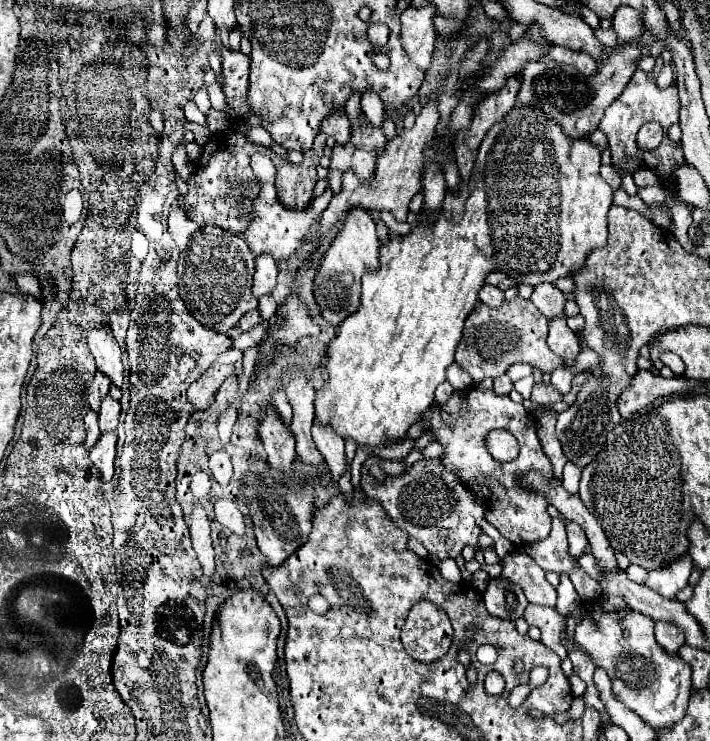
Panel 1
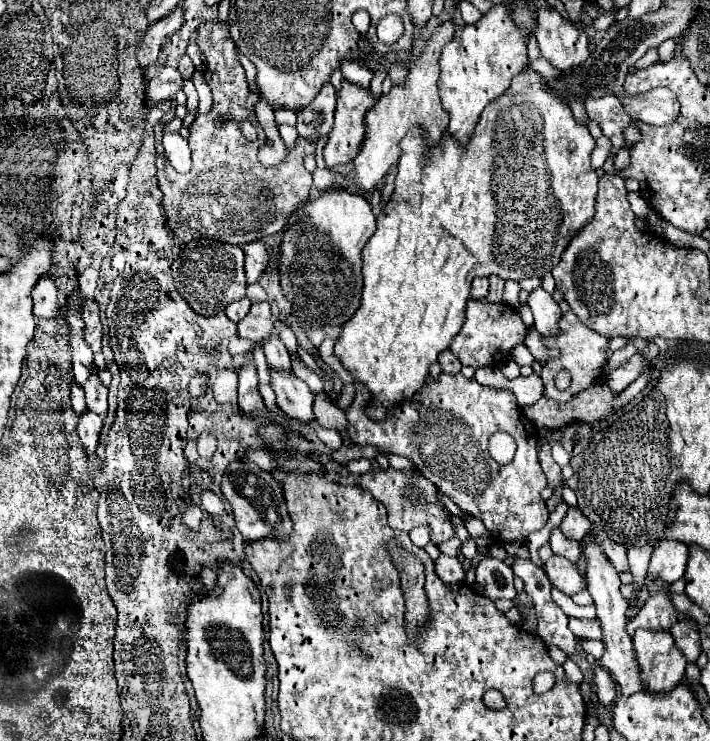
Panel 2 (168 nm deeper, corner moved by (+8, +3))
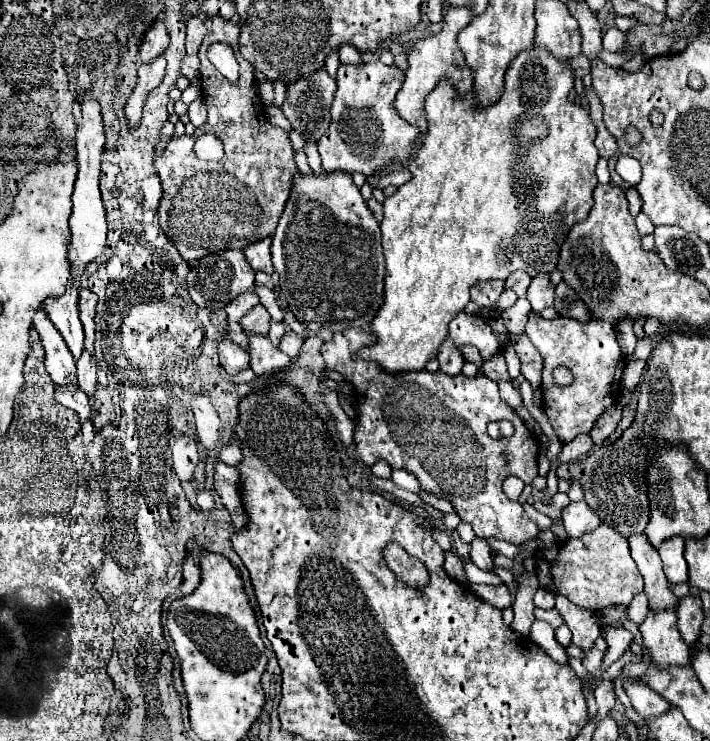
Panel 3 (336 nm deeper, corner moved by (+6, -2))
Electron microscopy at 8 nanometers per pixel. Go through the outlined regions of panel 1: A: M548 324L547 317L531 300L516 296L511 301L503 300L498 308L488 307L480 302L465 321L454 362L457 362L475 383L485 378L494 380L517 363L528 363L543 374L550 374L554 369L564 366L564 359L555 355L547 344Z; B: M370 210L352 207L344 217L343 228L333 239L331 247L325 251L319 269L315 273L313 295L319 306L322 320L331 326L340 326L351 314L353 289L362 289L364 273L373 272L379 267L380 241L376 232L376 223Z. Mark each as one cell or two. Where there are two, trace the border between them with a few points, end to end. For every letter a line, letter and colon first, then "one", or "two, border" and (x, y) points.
A: one
B: one

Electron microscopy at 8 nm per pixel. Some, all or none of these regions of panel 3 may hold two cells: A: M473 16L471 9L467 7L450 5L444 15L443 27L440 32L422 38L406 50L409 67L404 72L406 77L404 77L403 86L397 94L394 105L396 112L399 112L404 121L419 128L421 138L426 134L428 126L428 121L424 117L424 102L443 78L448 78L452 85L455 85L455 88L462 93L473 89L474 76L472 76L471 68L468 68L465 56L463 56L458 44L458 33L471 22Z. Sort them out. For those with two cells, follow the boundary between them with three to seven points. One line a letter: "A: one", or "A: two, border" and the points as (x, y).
A: one

